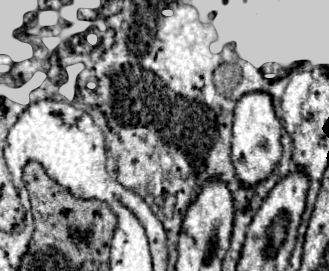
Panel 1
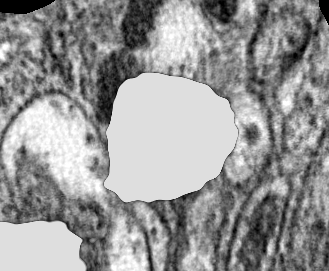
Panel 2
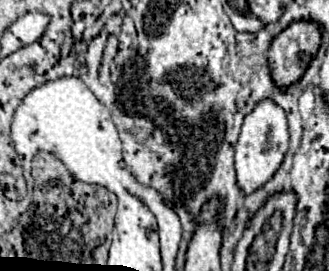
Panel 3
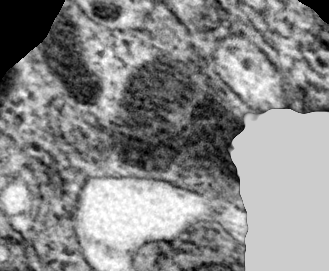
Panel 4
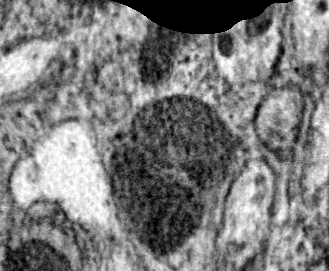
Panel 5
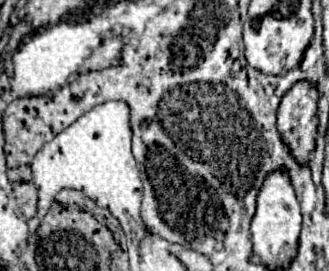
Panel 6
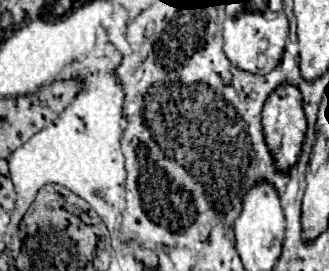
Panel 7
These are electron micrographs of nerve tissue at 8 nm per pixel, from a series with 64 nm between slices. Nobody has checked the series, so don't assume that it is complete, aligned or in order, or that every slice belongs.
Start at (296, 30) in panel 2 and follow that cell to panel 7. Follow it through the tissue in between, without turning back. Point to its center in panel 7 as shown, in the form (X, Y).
(285, 124)

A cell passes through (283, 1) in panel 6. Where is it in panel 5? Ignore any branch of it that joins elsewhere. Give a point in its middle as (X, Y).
(247, 42)

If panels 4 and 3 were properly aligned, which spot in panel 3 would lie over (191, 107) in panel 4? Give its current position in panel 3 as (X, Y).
(198, 127)

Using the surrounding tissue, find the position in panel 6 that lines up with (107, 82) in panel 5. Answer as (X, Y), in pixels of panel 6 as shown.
(132, 68)

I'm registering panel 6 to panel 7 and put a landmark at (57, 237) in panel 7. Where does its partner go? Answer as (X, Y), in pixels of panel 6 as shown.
(71, 240)

